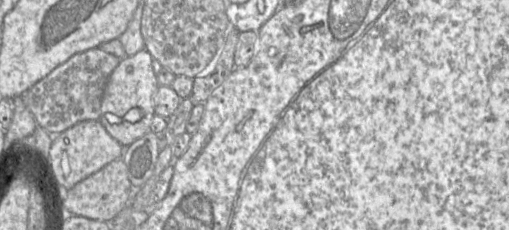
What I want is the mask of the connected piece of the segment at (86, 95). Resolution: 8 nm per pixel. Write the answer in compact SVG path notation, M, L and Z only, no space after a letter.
M98 47L77 53L25 91L22 101L38 126L58 135L85 120L99 120L101 101L109 76L121 59Z

